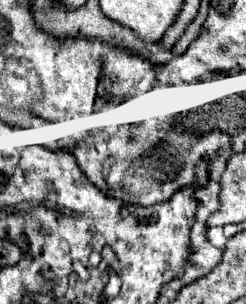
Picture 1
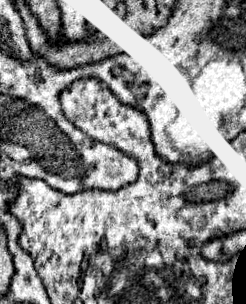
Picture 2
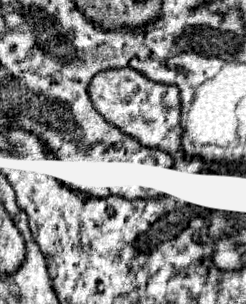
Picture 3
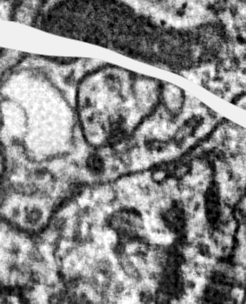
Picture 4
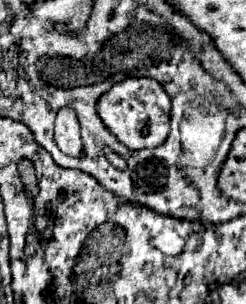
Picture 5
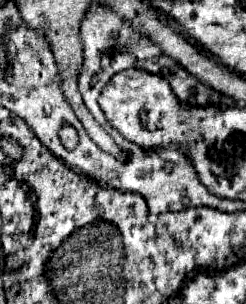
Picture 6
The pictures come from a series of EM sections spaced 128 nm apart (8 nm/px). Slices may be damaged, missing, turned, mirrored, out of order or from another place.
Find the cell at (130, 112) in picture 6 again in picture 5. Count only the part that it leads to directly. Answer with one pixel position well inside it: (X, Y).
(137, 111)

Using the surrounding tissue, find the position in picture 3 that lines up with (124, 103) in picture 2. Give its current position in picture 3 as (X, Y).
(156, 90)

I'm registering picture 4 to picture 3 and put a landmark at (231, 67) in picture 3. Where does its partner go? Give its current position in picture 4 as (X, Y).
(26, 69)

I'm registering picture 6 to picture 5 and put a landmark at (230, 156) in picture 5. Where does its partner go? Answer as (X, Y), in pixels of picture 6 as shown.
(230, 147)

